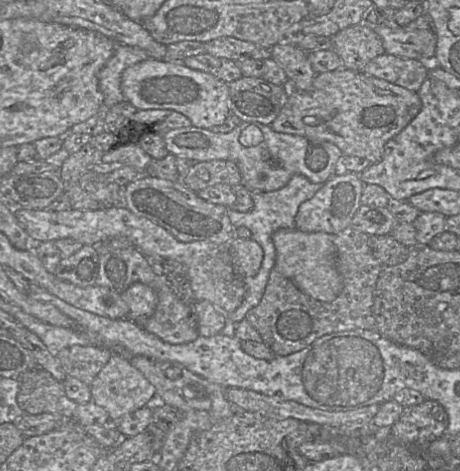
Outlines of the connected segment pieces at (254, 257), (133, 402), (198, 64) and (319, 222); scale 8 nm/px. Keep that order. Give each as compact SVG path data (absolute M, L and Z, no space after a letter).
M235 236L228 244L235 272L243 279L255 276L261 268L263 249L252 238Z
M113 353L106 365L99 371L90 385L92 401L103 407L109 418L114 422L116 429L127 414L144 406L155 407L157 395L155 387L145 376L135 368L129 360L119 353Z
M206 53L190 56L183 63L193 70L209 73L227 84L243 76L235 61Z
M348 172L345 175L334 175L317 191L313 198L300 205L295 218L295 228L307 233L338 234L342 232L350 227L353 216L362 205L361 194L364 185L359 174Z

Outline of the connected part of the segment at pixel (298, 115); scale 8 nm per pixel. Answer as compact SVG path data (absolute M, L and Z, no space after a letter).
M342 67L331 72L316 74L309 90L292 92L270 127L275 132L305 137L313 145L331 142L343 155L364 158L370 164L375 164L382 160L386 143L399 134L418 115L421 108L422 102L416 92L360 71Z

